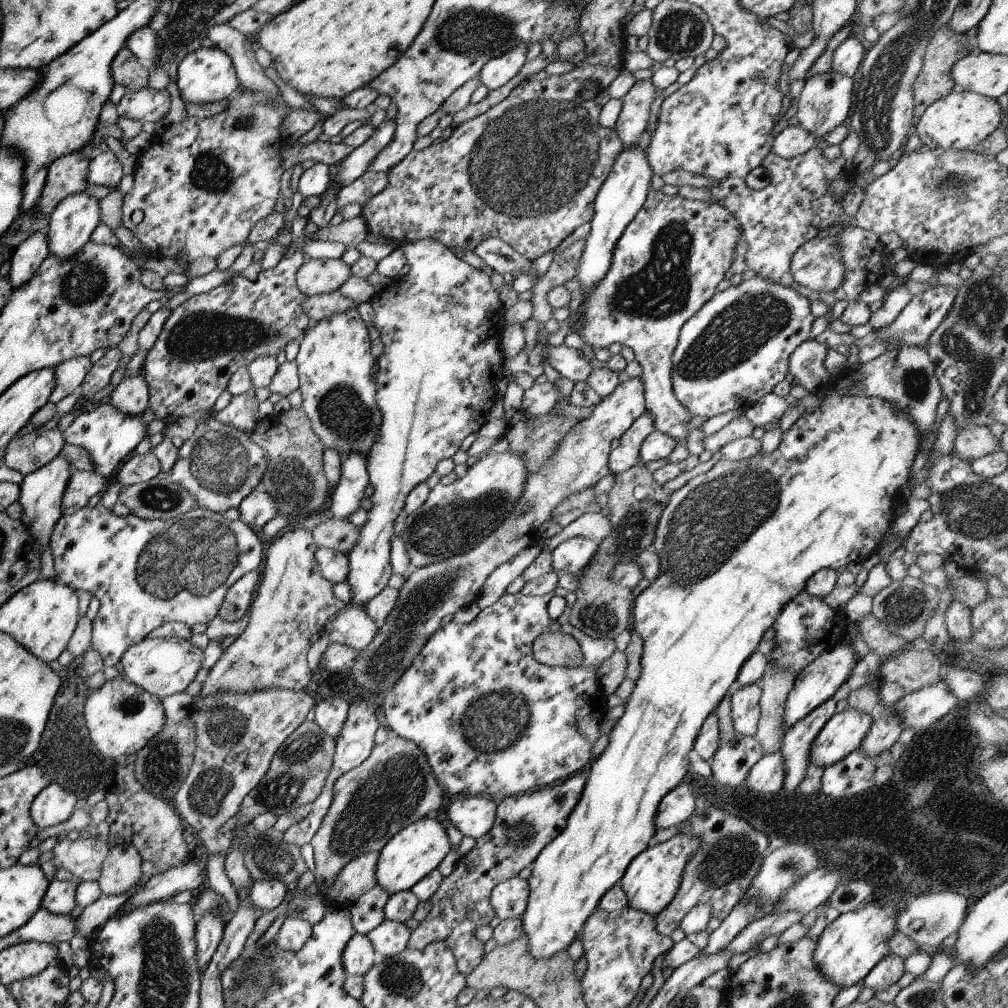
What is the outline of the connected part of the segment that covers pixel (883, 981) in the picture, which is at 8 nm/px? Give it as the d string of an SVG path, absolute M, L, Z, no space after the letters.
M887 952L885 956L881 956L881 960L875 966L871 967L871 970L861 981L864 986L871 988L873 991L881 991L885 990L887 986L895 984L903 973L903 960L897 954Z

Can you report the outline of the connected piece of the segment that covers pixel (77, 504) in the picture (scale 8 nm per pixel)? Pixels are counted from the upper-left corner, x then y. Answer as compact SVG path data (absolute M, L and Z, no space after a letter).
M71 471L61 498L60 514L67 516L83 508L94 494L101 494L108 480L93 471Z

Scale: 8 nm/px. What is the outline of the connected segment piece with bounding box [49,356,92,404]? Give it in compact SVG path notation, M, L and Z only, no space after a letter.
M88 356L70 358L60 362L56 367L53 367L53 374L55 374L55 386L49 394L49 402L55 404L65 396L71 394L75 388L79 388L83 378L92 363Z

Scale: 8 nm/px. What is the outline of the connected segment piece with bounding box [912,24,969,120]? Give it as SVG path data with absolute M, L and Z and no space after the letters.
M948 24L937 28L935 34L930 35L929 42L927 42L927 46L923 50L921 68L912 84L912 115L915 120L923 114L925 108L930 104L933 104L939 98L943 98L943 96L947 96L952 91L953 80L949 78L949 70L967 52L969 52L967 36L965 34L955 34Z

